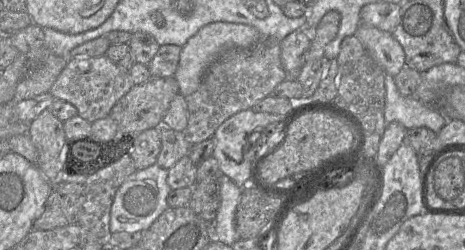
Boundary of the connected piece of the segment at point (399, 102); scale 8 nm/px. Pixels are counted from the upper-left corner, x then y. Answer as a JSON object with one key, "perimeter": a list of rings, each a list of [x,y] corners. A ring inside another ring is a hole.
{"perimeter":[[[385,76],[384,117],[387,123],[398,122],[406,129],[426,127],[438,134],[448,119],[430,105],[424,105],[416,97],[403,96],[394,81],[394,76]]]}

